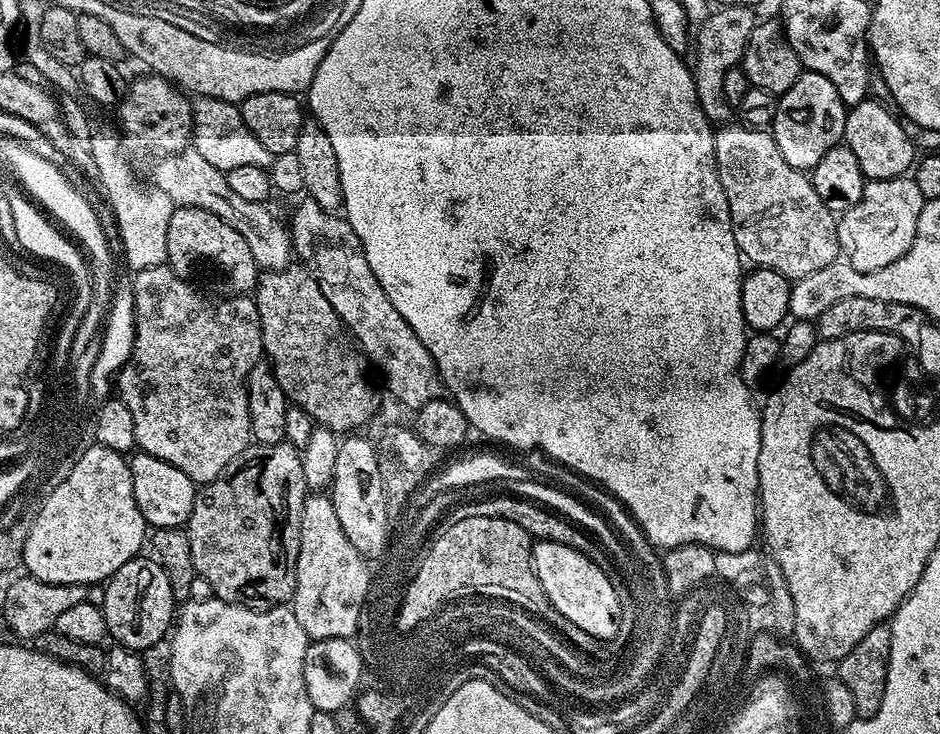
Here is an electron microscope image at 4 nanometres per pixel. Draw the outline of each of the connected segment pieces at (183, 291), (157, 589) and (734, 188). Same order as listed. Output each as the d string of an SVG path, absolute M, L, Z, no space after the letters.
M167 263L135 273L132 281L133 314L135 316L133 350L129 360L115 377L114 388L115 391L120 391L117 392L118 399L126 406L126 410L130 410L130 415L134 418L136 448L154 458L162 458L162 462L170 462L170 466L178 466L178 470L182 470L182 474L186 474L186 478L190 478L193 484L203 486L209 484L214 478L218 478L218 474L222 474L222 470L226 470L226 466L230 466L230 462L234 462L238 454L248 449L252 440L250 406L248 405L248 375L254 365L264 356L264 343L256 302L251 295L232 294L229 300L207 300L198 289L191 288L180 276L183 275Z
M141 554L126 562L103 585L102 607L108 634L122 648L152 648L163 636L165 639L169 635L174 624L178 601L170 590L170 578L166 578L166 570L159 559L147 560L146 556Z
M743 122L717 127L716 137L716 173L722 182L726 202L730 206L730 218L734 230L734 242L741 257L749 260L749 265L769 268L778 274L787 276L789 281L800 280L822 266L830 266L841 259L836 229L837 213L831 212L818 198L811 179L801 169L790 166L782 158L782 150L774 142L771 131L749 128Z

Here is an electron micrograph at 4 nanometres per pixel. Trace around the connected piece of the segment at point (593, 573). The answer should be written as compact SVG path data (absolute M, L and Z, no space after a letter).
M541 540L532 546L531 571L538 574L542 590L558 614L570 618L574 626L586 630L586 634L594 634L594 638L600 640L614 639L621 635L625 615L620 608L618 594L614 594L611 579L606 578L606 574L598 570L590 558L578 554L578 550L570 550L570 546Z

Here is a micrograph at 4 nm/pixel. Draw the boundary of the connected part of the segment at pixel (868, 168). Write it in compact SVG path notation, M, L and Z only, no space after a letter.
M869 98L851 105L847 113L843 143L847 144L850 150L854 150L854 158L858 158L858 166L862 166L862 174L868 180L889 180L895 176L905 175L913 167L918 149L910 138L906 138L906 130L902 130L900 120L892 116L888 108L883 108L877 100Z

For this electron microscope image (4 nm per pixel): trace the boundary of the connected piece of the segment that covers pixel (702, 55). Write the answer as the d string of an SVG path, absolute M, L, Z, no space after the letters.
M726 5L717 7L717 12L712 12L700 24L700 29L694 32L694 52L696 48L696 64L692 68L692 77L696 83L698 102L704 107L705 112L715 114L719 108L725 107L724 79L732 68L737 67L743 61L746 42L750 42L750 34L756 29L754 14L751 7L746 5Z

